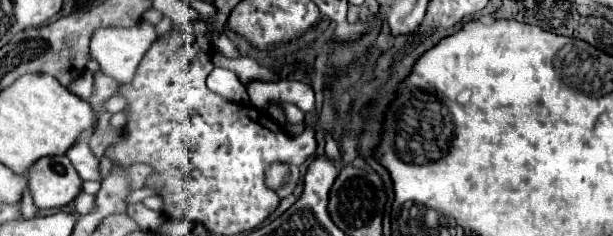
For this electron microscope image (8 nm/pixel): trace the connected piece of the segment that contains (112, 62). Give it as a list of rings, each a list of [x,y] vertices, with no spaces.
[[[139,21],[133,27],[101,27],[91,35],[91,55],[99,61],[101,71],[115,77],[117,83],[129,83],[135,75],[137,65],[141,63],[143,55],[157,39],[155,25],[149,21]]]

